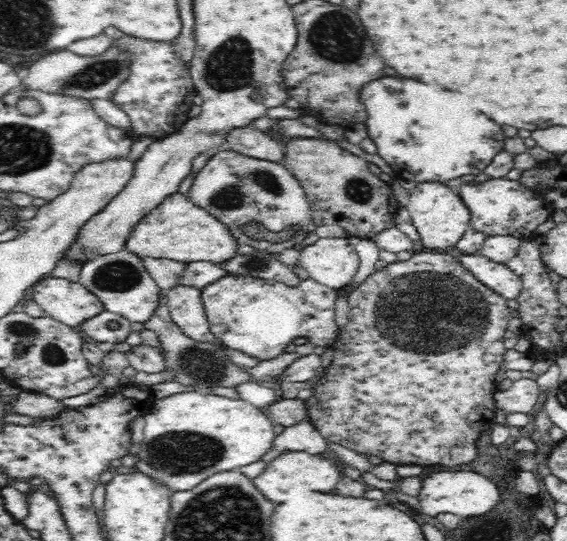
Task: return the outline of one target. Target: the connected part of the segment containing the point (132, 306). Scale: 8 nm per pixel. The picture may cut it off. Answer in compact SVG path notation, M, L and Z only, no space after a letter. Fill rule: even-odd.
M126 251L90 261L80 270L79 283L98 298L103 305L103 311L118 314L130 323L145 324L157 306L159 286L144 272L140 259Z

